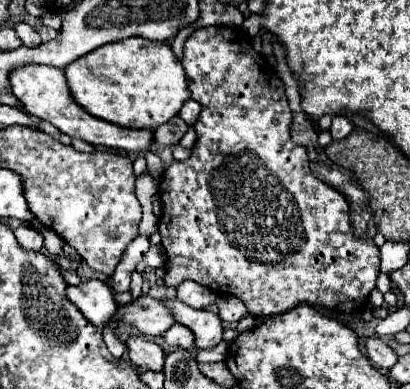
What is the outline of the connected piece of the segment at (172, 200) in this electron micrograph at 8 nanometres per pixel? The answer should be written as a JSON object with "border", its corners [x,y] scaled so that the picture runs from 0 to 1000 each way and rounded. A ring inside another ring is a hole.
{"border":[[[505,67],[505,72],[480,72],[456,103],[446,123],[446,154],[441,154],[451,185],[456,185],[456,216],[466,231],[466,252],[490,262],[495,288],[485,293],[476,314],[480,334],[480,365],[466,386],[466,401],[451,416],[422,416],[393,452],[388,473],[388,509],[398,519],[398,545],[388,560],[388,602],[393,602],[393,627],[402,638],[402,663],[407,663],[407,704],[402,704],[402,730],[407,735],[432,735],[446,720],[476,720],[490,735],[515,740],[520,751],[544,751],[544,756],[568,756],[583,771],[598,776],[602,797],[622,812],[671,812],[690,807],[705,792],[749,776],[763,787],[788,787],[802,797],[866,797],[866,787],[880,787],[900,771],[905,746],[915,740],[915,720],[929,699],[929,663],[924,663],[924,638],[910,622],[910,612],[871,612],[861,602],[861,576],[856,576],[856,550],[851,550],[851,524],[832,494],[822,494],[812,478],[783,468],[754,442],[754,406],[749,406],[749,380],[724,375],[710,365],[710,308],[715,288],[705,278],[700,247],[695,247],[695,216],[671,195],[666,175],[651,165],[651,154],[627,139],[607,108],[607,93],[593,72],[559,72],[559,67]]]}

